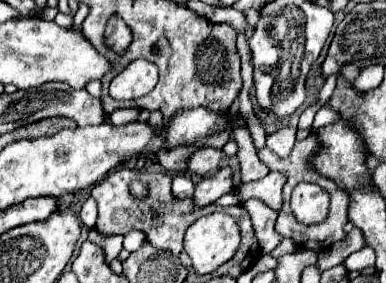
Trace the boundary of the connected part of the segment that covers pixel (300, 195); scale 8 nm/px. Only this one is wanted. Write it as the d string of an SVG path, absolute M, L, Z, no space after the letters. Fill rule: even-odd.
M301 182L291 195L291 210L297 220L305 225L317 224L328 216L330 197L323 187ZM325 195L325 201L323 201Z

